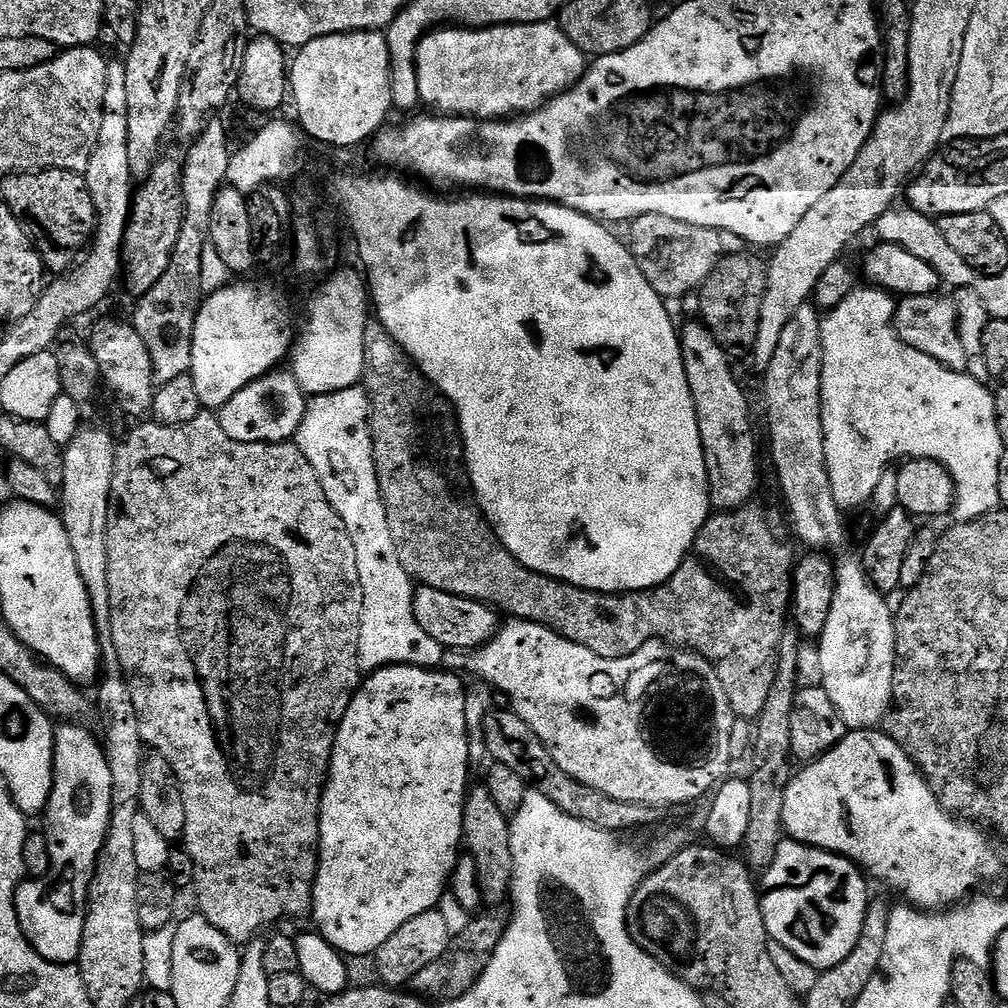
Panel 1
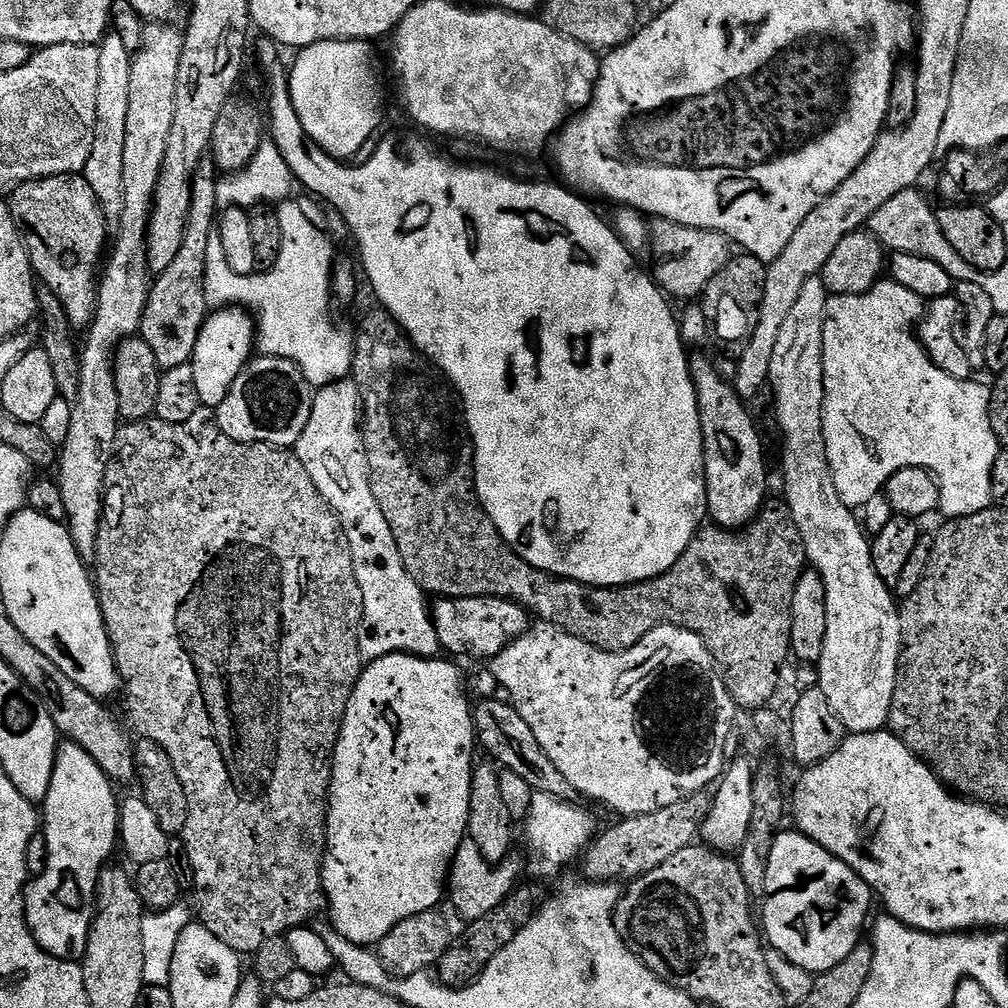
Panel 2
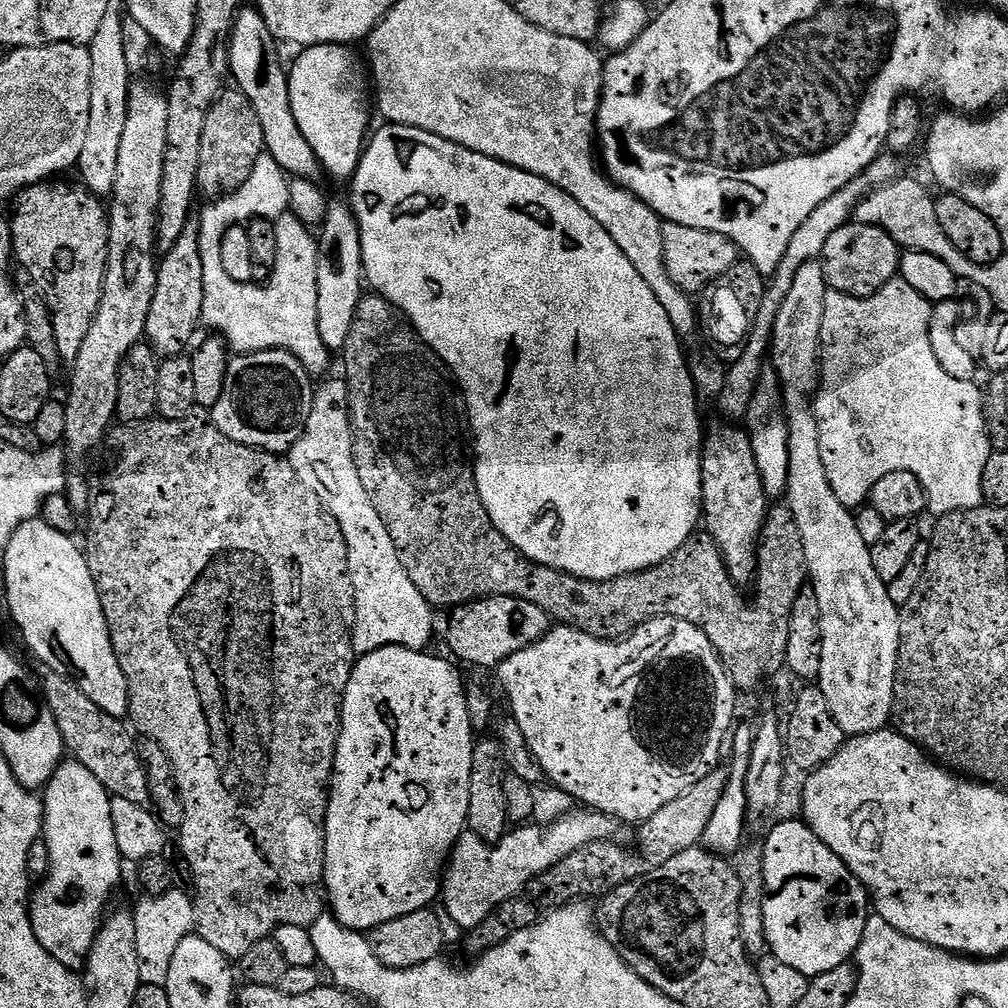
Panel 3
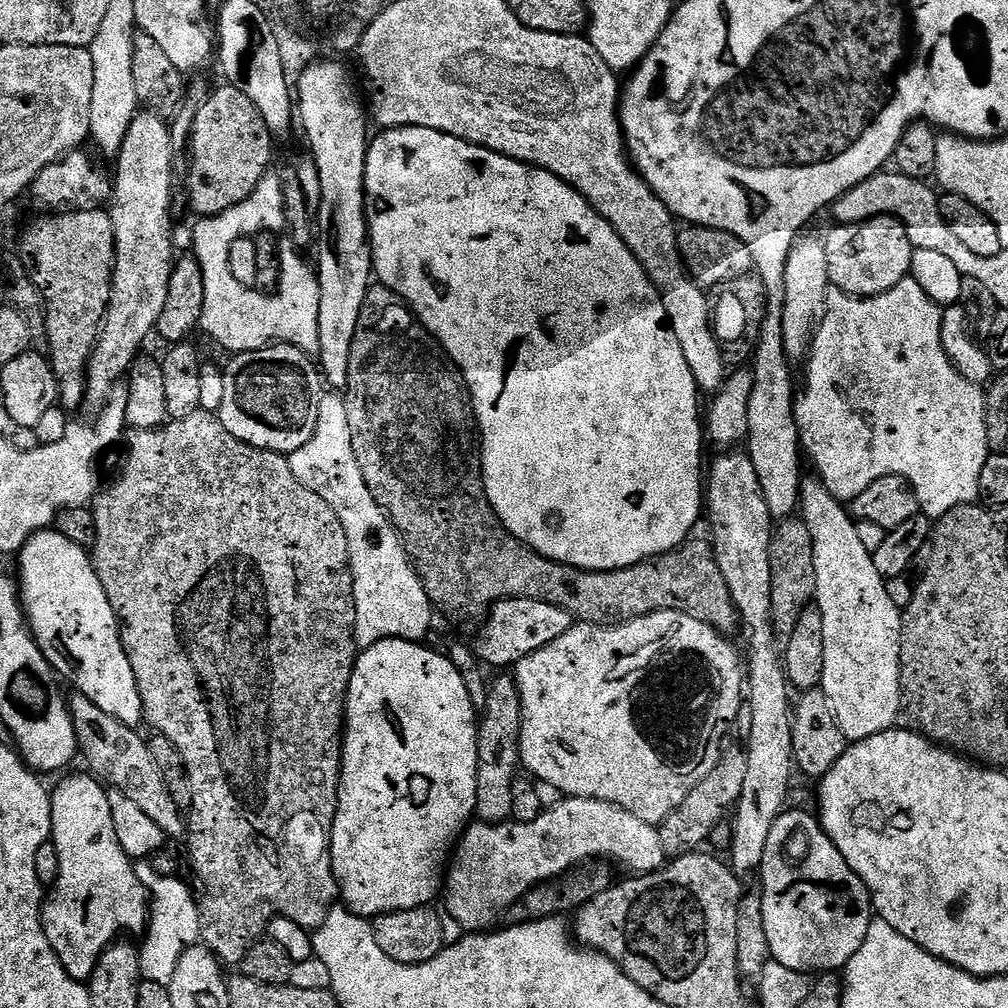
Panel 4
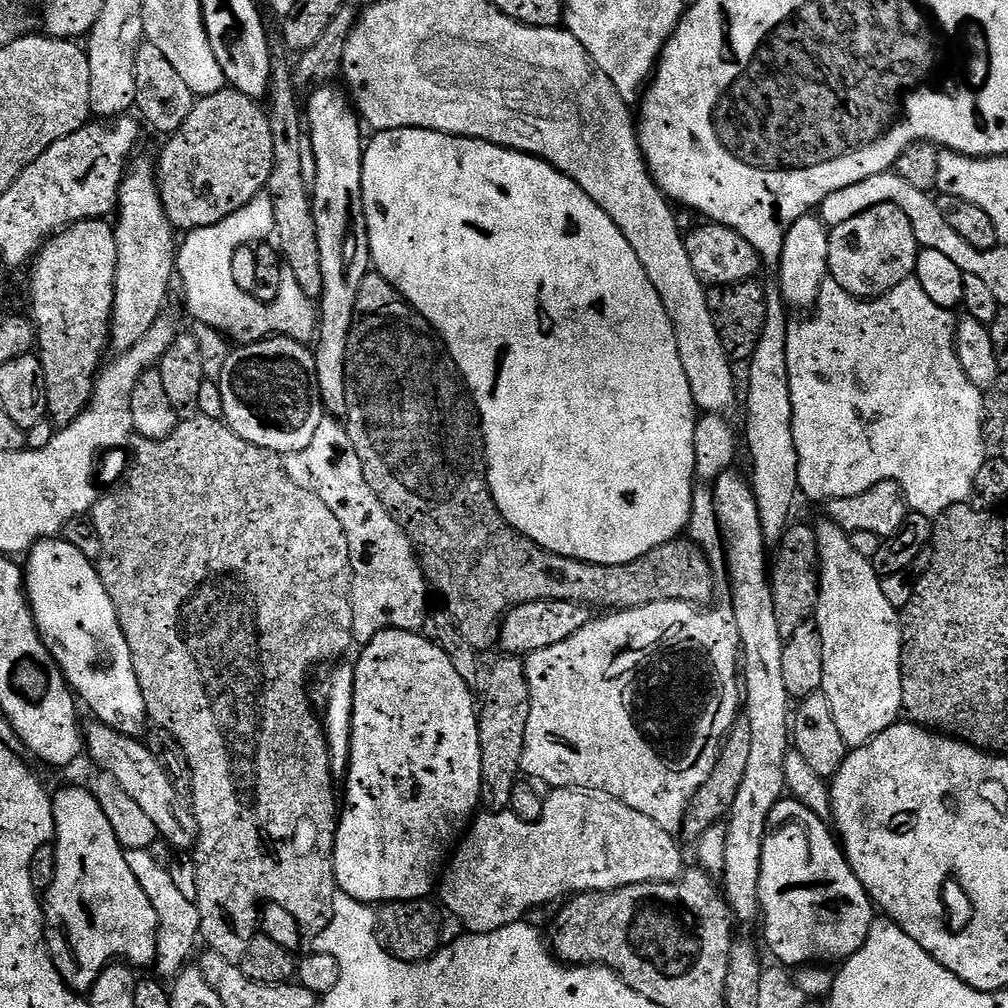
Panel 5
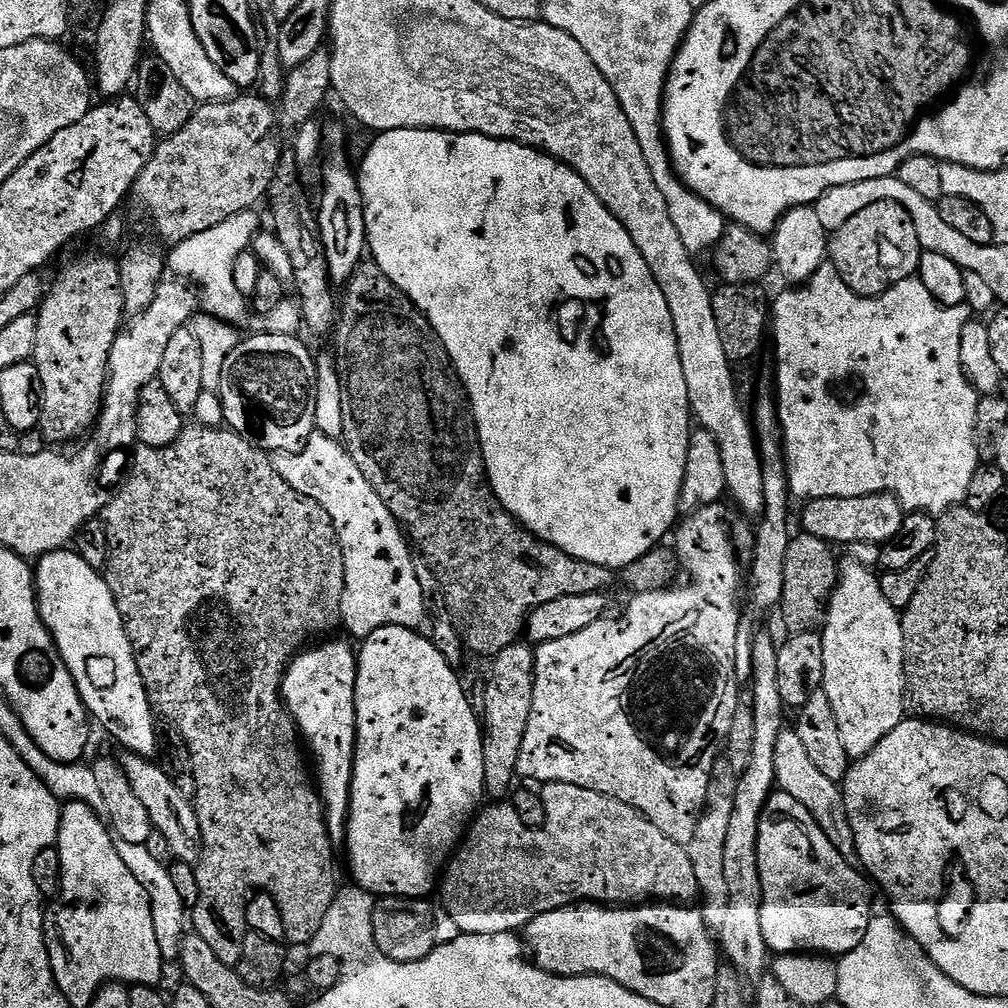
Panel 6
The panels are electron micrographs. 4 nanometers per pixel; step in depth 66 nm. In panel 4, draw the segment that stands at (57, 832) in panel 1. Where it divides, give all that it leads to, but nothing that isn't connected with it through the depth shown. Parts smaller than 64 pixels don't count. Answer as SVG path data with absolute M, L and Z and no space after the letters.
M83 774L84 776L68 776L65 775L60 785L55 789L51 789L52 798L52 835L50 843L58 850L58 878L56 883L51 885L49 894L42 904L42 915L44 917L44 933L50 942L50 946L58 954L58 958L62 962L62 966L66 970L66 974L70 974L70 978L87 982L92 978L92 971L98 966L98 958L108 949L112 943L123 934L129 932L130 935L139 937L141 933L147 929L150 919L150 897L148 890L142 886L142 882L136 873L136 864L122 850L122 846L118 846L118 834L114 834L114 818L110 818L110 804L108 802L108 793L105 785L97 780L91 774Z

